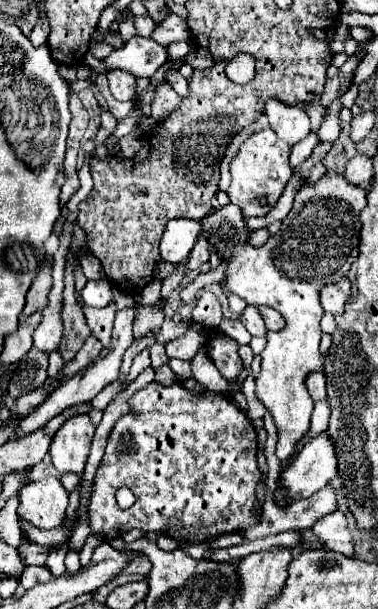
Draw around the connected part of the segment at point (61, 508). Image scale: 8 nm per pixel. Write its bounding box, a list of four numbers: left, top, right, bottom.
[18,477,68,529]

